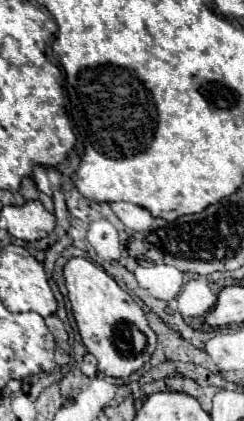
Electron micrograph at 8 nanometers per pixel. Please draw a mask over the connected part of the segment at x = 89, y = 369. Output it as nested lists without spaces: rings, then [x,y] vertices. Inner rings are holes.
[[[86,353],[84,355],[84,361],[82,361],[82,365],[80,365],[80,369],[82,369],[82,373],[86,375],[86,377],[94,377],[96,375],[96,357],[94,355],[90,355],[90,353]]]

